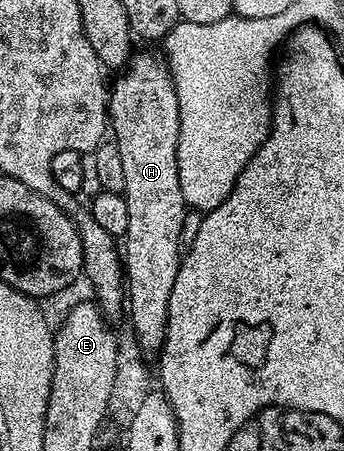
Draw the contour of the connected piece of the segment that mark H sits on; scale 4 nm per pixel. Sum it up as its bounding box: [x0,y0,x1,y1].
[107,53,187,352]

